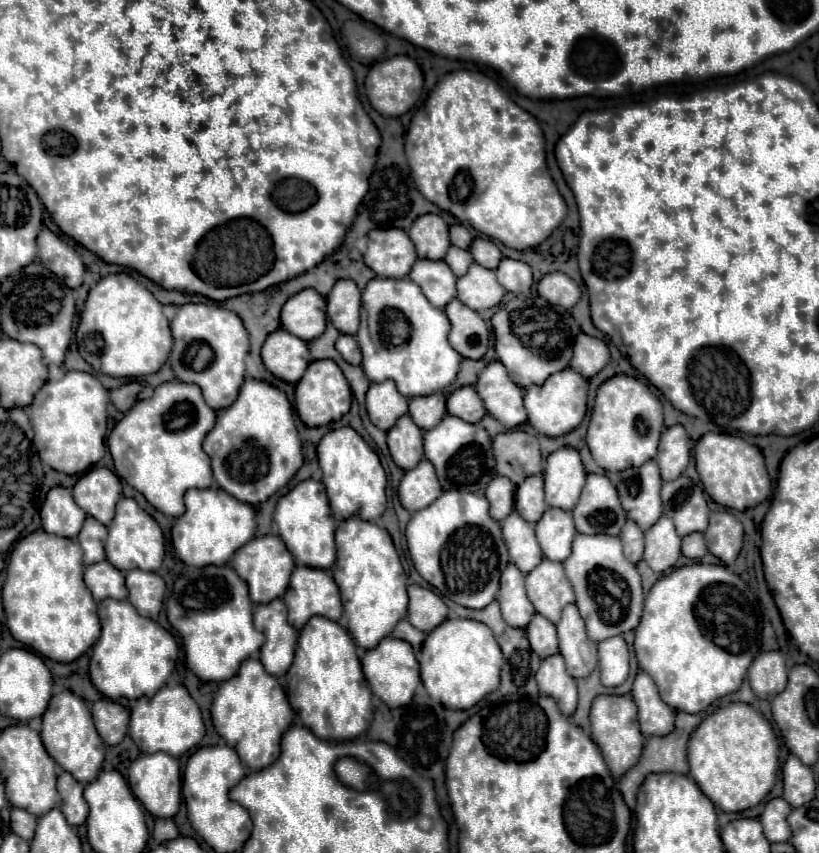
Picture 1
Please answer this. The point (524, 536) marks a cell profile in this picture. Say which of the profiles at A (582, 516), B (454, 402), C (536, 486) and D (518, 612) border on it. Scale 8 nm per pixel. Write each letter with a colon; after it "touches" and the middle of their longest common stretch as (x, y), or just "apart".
A: apart
B: apart
C: touches (523, 518)
D: touches (518, 567)

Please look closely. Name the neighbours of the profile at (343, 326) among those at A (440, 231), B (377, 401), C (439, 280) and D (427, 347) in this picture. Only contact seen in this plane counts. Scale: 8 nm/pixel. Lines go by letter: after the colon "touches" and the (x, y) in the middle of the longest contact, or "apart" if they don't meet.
A: apart
B: apart
C: apart
D: touches (360, 314)

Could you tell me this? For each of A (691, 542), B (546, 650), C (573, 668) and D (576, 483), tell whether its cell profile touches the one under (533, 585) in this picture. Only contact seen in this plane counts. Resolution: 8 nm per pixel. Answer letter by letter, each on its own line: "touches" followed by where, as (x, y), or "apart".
A: apart
B: touches (545, 617)
C: touches (562, 610)
D: apart

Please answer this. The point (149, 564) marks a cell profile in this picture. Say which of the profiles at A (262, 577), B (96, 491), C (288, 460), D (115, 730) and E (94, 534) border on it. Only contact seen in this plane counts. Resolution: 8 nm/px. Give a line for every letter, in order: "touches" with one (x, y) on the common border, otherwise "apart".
A: apart
B: touches (114, 510)
C: apart
D: apart
E: touches (103, 542)

